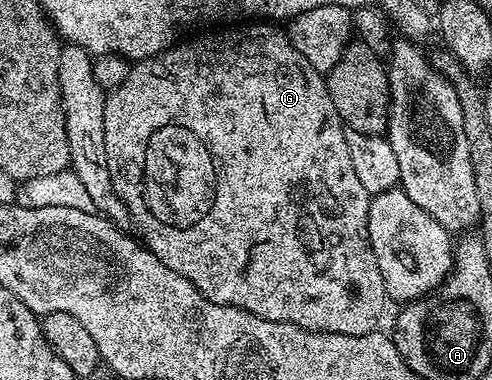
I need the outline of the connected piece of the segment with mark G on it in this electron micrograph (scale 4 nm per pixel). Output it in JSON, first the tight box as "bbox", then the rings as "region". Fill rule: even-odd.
{"bbox":[104,21,388,335],"region":[[[250,21],[245,25],[230,25],[225,29],[211,30],[214,31],[211,35],[198,35],[195,39],[183,38],[175,43],[173,47],[166,51],[161,51],[159,55],[137,60],[131,66],[128,77],[124,77],[122,84],[113,88],[107,94],[106,104],[104,105],[104,149],[108,157],[108,169],[112,177],[112,185],[118,198],[124,201],[124,205],[130,211],[133,226],[138,226],[139,233],[137,232],[137,234],[140,236],[141,242],[161,263],[168,265],[168,269],[180,273],[180,277],[188,277],[188,281],[192,281],[194,288],[200,293],[204,293],[204,297],[208,297],[208,301],[219,303],[225,307],[239,307],[245,311],[256,313],[268,321],[300,325],[309,331],[340,333],[341,335],[363,335],[379,326],[378,318],[381,317],[386,303],[388,304],[384,277],[380,277],[380,265],[376,265],[376,253],[372,253],[372,245],[368,237],[368,209],[370,208],[372,196],[366,192],[364,185],[360,185],[360,177],[356,177],[356,169],[352,169],[352,157],[348,153],[348,141],[346,140],[347,128],[342,120],[338,118],[336,109],[332,105],[332,97],[328,97],[323,72],[317,71],[312,65],[308,65],[308,61],[304,61],[304,57],[300,57],[300,53],[292,45],[289,34],[283,28],[281,31],[278,27],[281,26],[275,25],[270,21]]]}

